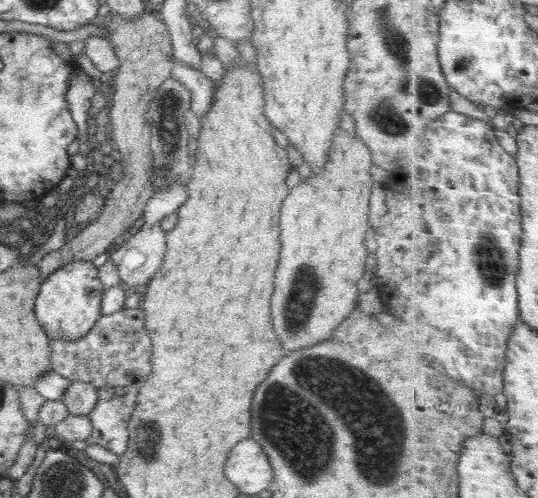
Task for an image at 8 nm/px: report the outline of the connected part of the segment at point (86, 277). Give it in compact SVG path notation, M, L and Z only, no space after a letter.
M71 261L48 274L41 283L34 310L37 320L50 339L75 340L84 337L102 315L101 304L106 286L99 280L92 261Z

